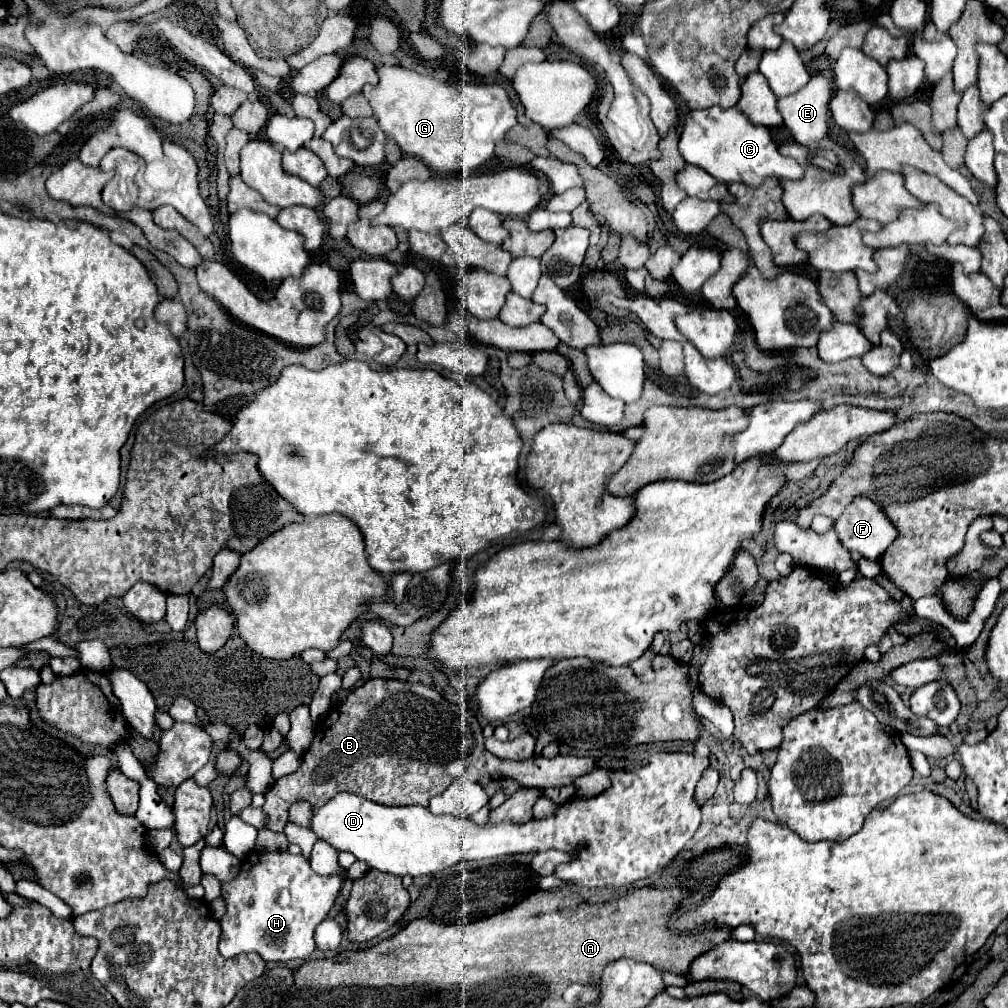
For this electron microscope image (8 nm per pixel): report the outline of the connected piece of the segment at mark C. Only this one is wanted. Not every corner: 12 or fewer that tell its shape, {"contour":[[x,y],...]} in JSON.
{"contour":[[740,111],[686,115],[680,155],[718,183],[802,179]]}

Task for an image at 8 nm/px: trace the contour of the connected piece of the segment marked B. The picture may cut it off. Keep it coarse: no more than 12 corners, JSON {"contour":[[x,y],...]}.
{"contour":[[372,679],[266,793],[340,791],[422,805],[456,777],[568,787],[594,757],[506,761],[470,709],[422,683]]}

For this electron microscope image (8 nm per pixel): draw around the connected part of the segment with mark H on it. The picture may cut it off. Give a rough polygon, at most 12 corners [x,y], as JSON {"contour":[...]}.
{"contour":[[254,851],[222,887],[220,955],[308,959],[342,879]]}

